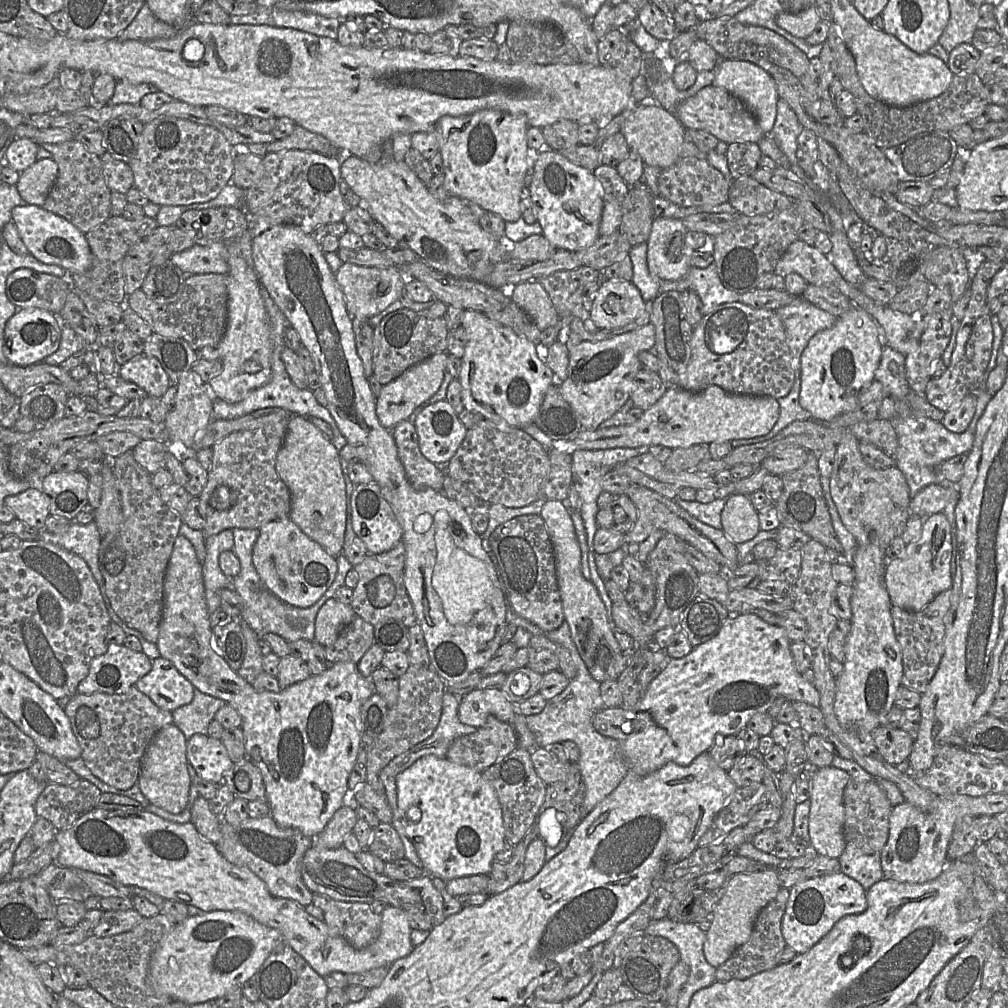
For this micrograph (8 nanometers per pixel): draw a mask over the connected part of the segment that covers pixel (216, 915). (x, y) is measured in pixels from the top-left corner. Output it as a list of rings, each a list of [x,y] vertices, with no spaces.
[[[214,910],[199,916],[189,916],[176,924],[152,953],[149,964],[150,982],[155,990],[167,995],[172,1001],[187,1004],[214,1001],[242,987],[252,978],[282,939],[279,930],[258,922],[242,911]]]

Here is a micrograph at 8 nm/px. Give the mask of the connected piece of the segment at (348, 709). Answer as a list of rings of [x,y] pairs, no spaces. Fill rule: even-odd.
[[[179,534],[164,575],[163,611],[156,642],[160,656],[170,660],[201,692],[224,700],[238,711],[242,717],[246,757],[261,772],[270,815],[281,828],[292,828],[314,839],[350,795],[348,778],[356,763],[362,738],[361,707],[375,692],[373,683],[359,673],[357,664],[339,662],[319,675],[311,675],[278,692],[256,690],[232,670],[220,655],[215,645],[209,615],[202,564],[191,542]]]

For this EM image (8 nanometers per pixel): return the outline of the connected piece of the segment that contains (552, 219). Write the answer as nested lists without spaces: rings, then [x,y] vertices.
[[[544,148],[538,151],[530,172],[528,195],[532,199],[544,237],[558,250],[577,252],[598,239],[604,202],[603,189],[593,173],[570,162],[558,151]]]

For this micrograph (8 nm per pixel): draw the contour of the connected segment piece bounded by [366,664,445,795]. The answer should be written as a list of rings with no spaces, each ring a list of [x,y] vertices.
[[[411,665],[398,678],[399,694],[396,704],[387,711],[386,727],[368,749],[366,783],[385,794],[381,770],[397,755],[402,754],[430,737],[439,724],[442,713],[445,682],[431,667]]]

